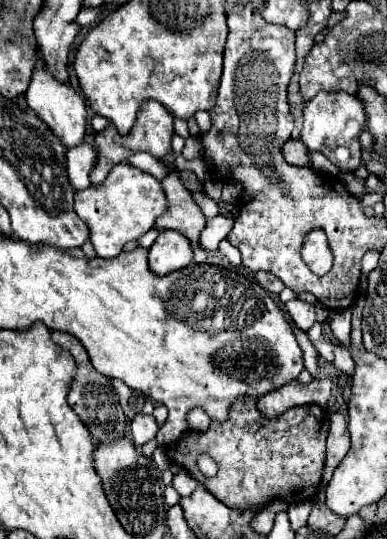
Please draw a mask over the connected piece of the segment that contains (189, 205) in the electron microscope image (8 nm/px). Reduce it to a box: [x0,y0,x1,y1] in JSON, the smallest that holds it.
[156,172,206,264]

